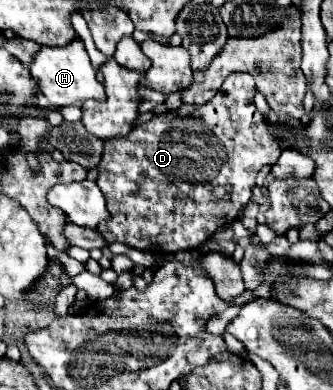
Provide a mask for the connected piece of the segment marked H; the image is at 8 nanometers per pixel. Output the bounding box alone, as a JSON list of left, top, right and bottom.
[30,40,104,106]

